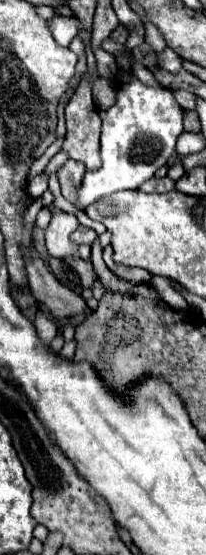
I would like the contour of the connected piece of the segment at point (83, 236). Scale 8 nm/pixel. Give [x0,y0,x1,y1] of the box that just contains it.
[72,225,96,245]

